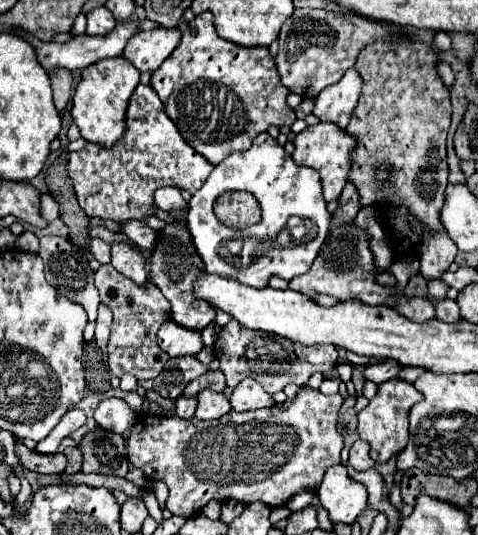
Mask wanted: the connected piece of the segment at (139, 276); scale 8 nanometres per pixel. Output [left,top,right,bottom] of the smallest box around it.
[111,242,147,286]

